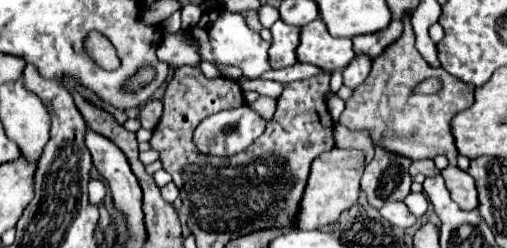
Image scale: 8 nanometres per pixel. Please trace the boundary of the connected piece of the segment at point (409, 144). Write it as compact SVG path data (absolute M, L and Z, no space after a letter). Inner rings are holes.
M406 18L402 36L390 46L386 46L384 52L372 60L372 70L368 78L346 100L346 108L340 114L340 124L352 132L366 130L374 146L404 156L412 162L434 160L436 156L444 154L449 164L456 166L458 150L450 134L450 118L456 112L472 106L472 100L474 100L474 86L460 82L442 68L432 68L430 64L426 64L426 60L414 48L414 32L410 20ZM430 76L442 80L444 84L442 92L434 96L412 94L414 86Z

